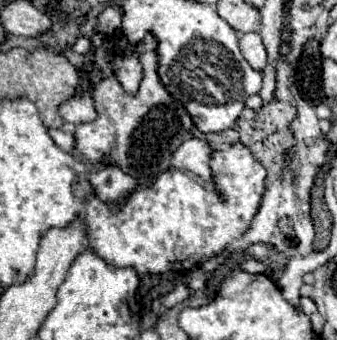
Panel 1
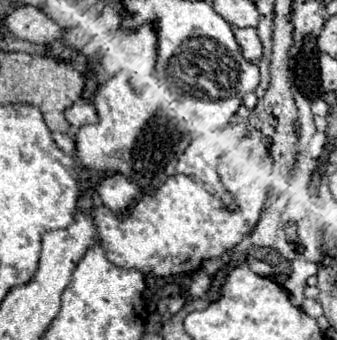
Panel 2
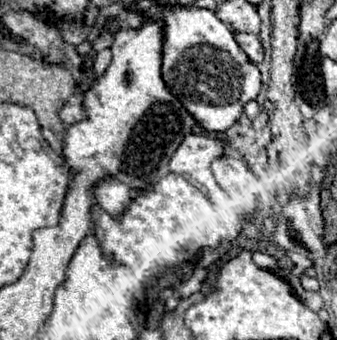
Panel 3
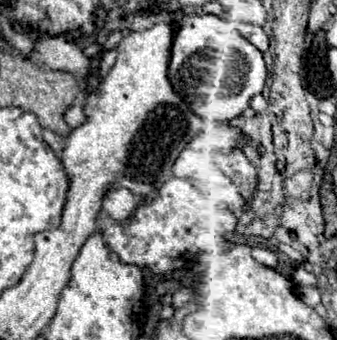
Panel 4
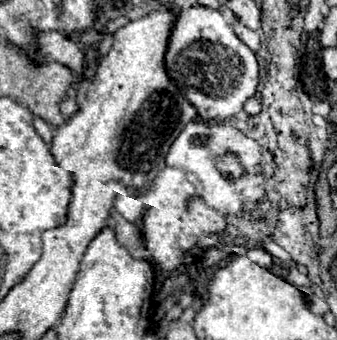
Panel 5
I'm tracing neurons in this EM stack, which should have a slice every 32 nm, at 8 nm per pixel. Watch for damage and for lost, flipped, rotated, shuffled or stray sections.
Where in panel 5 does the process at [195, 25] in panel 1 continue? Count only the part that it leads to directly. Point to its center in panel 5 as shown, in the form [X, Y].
[218, 74]

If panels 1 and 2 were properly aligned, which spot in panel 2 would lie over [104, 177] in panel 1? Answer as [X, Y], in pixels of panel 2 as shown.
[108, 181]

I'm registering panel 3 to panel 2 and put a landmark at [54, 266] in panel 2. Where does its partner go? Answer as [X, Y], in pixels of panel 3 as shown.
[46, 264]

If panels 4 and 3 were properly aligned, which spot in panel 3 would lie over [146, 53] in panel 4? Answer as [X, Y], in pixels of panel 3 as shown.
[142, 49]

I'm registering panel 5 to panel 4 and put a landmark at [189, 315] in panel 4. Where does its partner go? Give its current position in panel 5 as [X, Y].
[197, 313]

